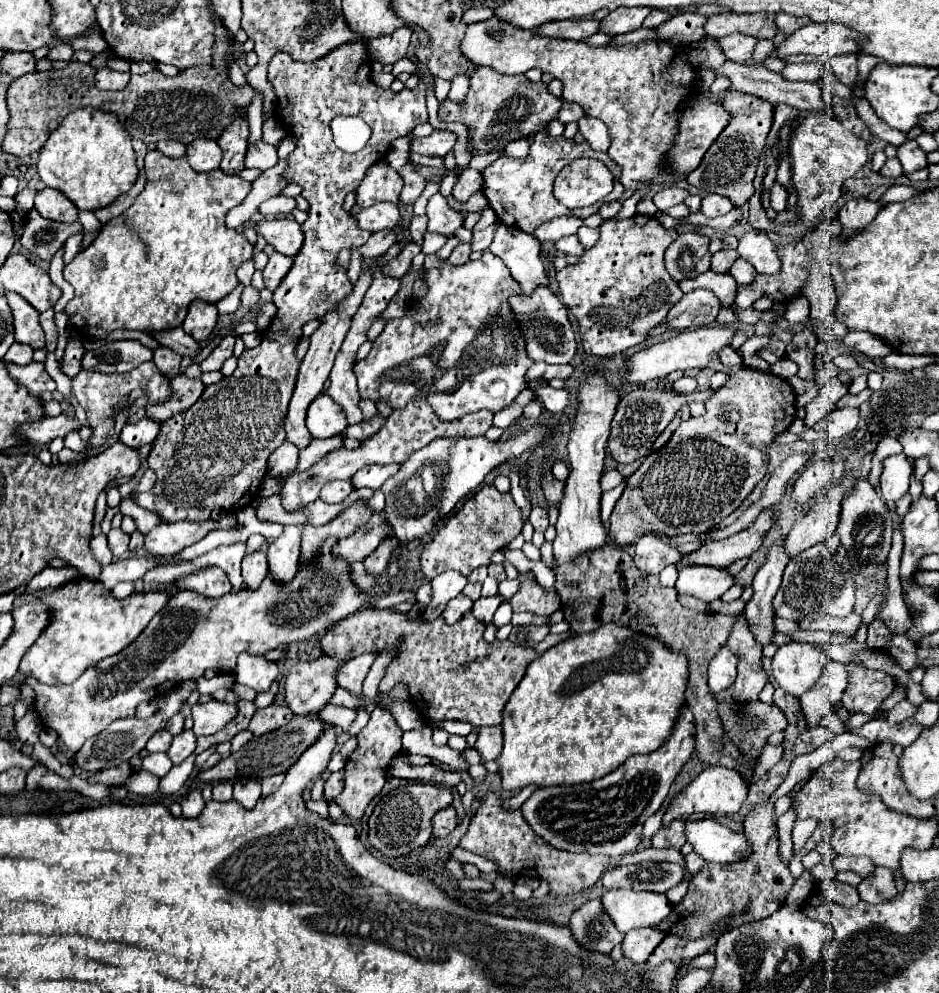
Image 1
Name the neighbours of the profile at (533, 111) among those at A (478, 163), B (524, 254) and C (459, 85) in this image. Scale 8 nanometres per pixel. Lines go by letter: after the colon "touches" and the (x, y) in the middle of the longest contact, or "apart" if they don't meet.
A: touches (488, 152)
B: apart
C: touches (465, 97)

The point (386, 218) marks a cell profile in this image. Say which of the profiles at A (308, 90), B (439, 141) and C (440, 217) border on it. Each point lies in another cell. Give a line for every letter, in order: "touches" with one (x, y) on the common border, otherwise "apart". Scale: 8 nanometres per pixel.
A: touches (359, 227)
B: apart
C: apart

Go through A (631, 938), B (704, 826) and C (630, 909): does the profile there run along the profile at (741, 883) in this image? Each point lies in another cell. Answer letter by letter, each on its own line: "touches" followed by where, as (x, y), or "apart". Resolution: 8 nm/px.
A: touches (660, 931)
B: touches (741, 859)
C: touches (667, 917)

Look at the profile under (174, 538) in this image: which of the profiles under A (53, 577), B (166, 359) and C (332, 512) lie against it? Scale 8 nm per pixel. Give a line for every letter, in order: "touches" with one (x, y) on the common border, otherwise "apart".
A: apart
B: apart
C: apart

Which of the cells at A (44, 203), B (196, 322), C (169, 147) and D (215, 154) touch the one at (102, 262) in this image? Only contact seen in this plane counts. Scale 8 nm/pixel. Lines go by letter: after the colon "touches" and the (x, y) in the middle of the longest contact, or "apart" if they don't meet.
A: apart
B: touches (191, 302)
C: touches (167, 155)
D: touches (195, 170)

